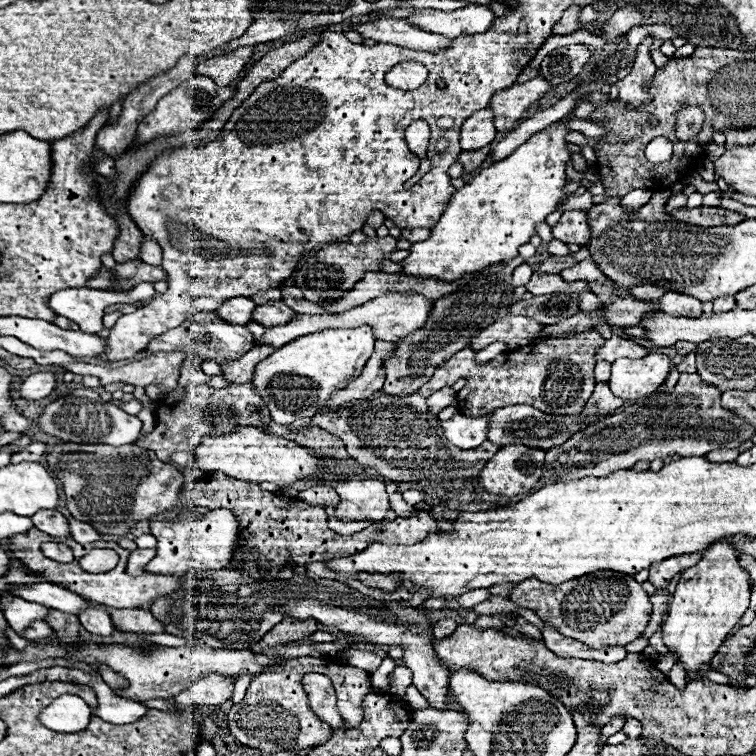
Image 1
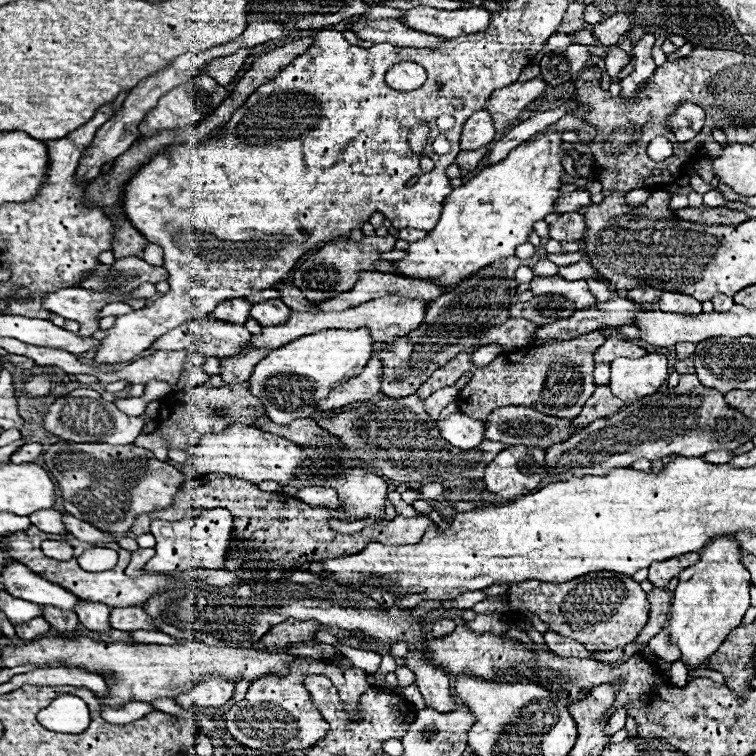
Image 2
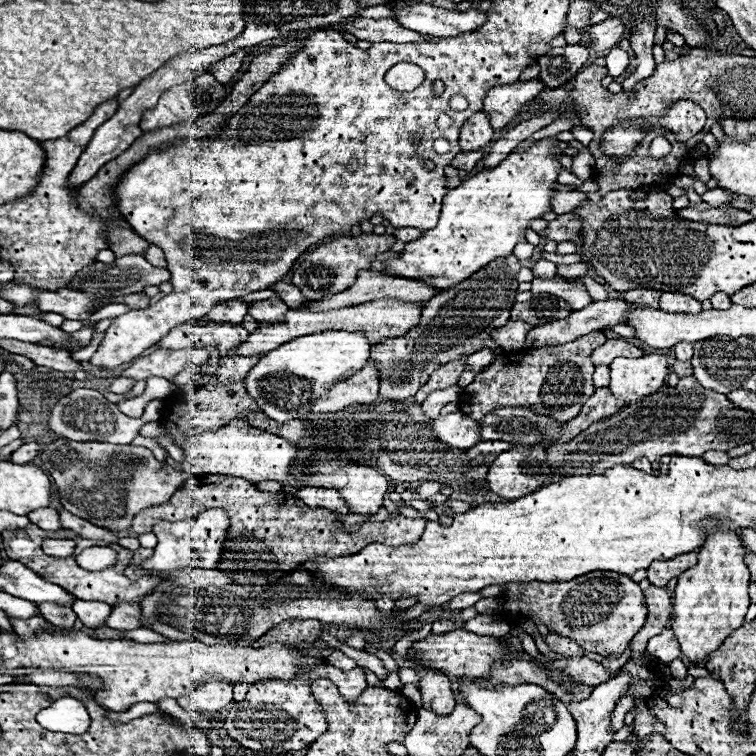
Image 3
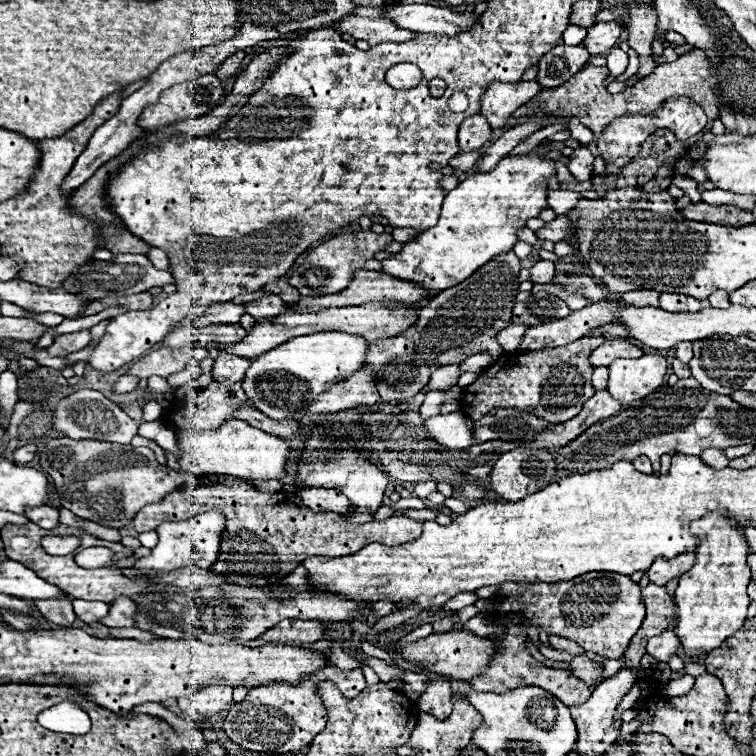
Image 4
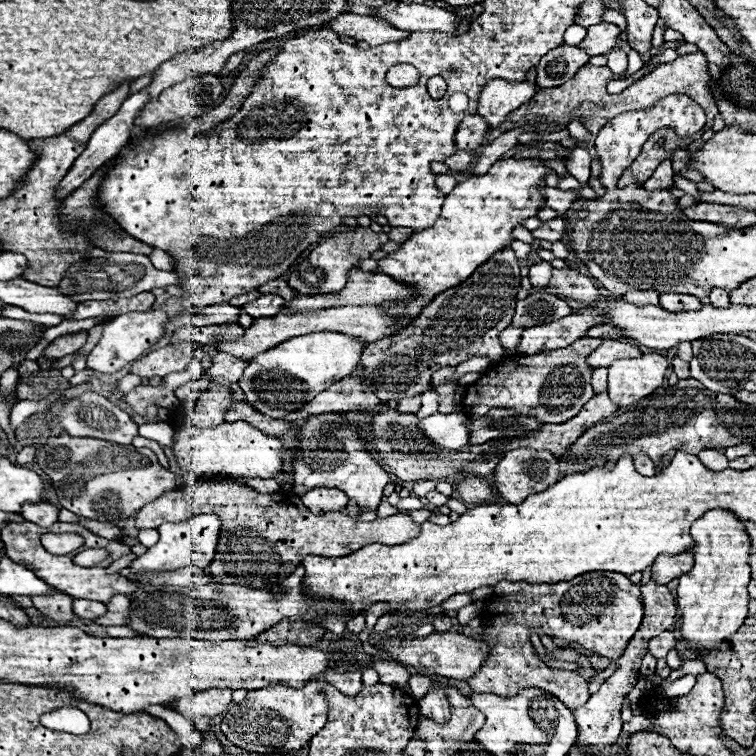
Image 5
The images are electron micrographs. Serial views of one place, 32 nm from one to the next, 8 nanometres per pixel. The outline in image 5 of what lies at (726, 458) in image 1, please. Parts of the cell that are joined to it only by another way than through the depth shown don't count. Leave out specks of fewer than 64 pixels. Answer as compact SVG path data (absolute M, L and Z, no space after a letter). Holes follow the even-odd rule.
M714 448L704 449L697 454L697 457L707 468L712 468L716 472L728 468L728 460L720 450Z

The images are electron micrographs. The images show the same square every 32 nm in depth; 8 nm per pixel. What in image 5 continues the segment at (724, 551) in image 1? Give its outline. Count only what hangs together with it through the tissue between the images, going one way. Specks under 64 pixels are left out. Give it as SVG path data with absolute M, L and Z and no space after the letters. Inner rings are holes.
M710 510L706 512L702 518L698 518L692 528L690 534L696 538L696 546L694 546L694 568L686 574L680 576L680 584L676 588L676 604L680 610L680 636L682 642L686 644L686 648L692 654L704 652L708 648L716 648L716 644L728 640L728 636L732 636L732 632L736 632L736 628L740 628L740 624L744 624L746 616L748 616L748 592L746 586L750 582L750 540L744 534L744 524L726 510Z

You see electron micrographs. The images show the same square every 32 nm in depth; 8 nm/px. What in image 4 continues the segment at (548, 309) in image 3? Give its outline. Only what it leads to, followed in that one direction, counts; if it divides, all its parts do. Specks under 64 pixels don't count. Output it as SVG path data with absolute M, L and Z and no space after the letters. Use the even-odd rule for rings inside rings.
M546 292L532 294L526 302L516 302L512 308L512 322L516 324L546 324L550 320L560 320L572 310L558 298Z

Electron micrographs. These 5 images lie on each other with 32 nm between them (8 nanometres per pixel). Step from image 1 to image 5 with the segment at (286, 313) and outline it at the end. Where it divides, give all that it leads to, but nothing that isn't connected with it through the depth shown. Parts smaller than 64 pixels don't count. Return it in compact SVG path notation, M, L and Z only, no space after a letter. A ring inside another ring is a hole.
M264 294L252 302L248 302L244 306L244 310L252 316L252 318L260 318L260 316L276 316L280 312L284 312L284 300L276 294Z

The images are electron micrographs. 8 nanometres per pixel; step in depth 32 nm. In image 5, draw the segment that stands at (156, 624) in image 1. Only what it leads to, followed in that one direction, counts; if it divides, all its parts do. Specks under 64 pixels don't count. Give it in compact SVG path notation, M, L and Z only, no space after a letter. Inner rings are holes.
M116 596L106 606L108 606L108 612L104 616L96 618L98 624L102 624L102 626L128 626L128 616L130 616L132 606L126 596Z

